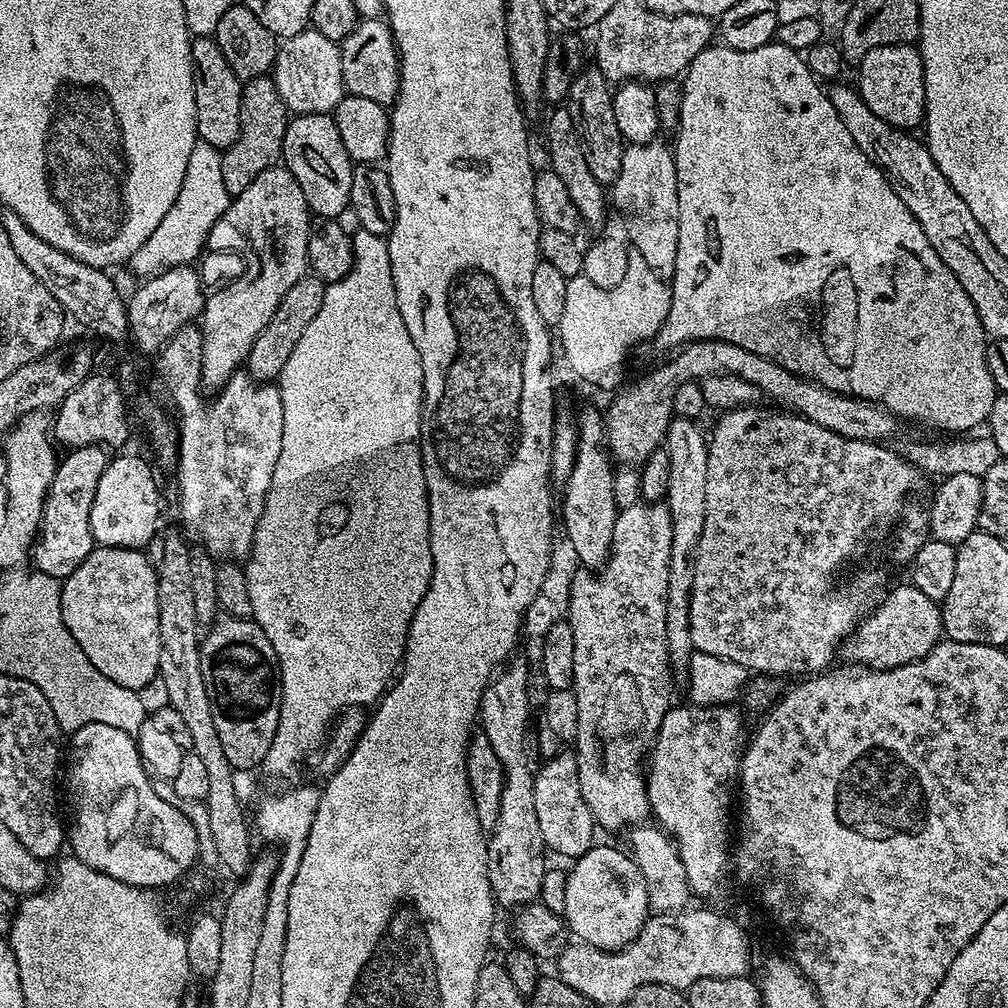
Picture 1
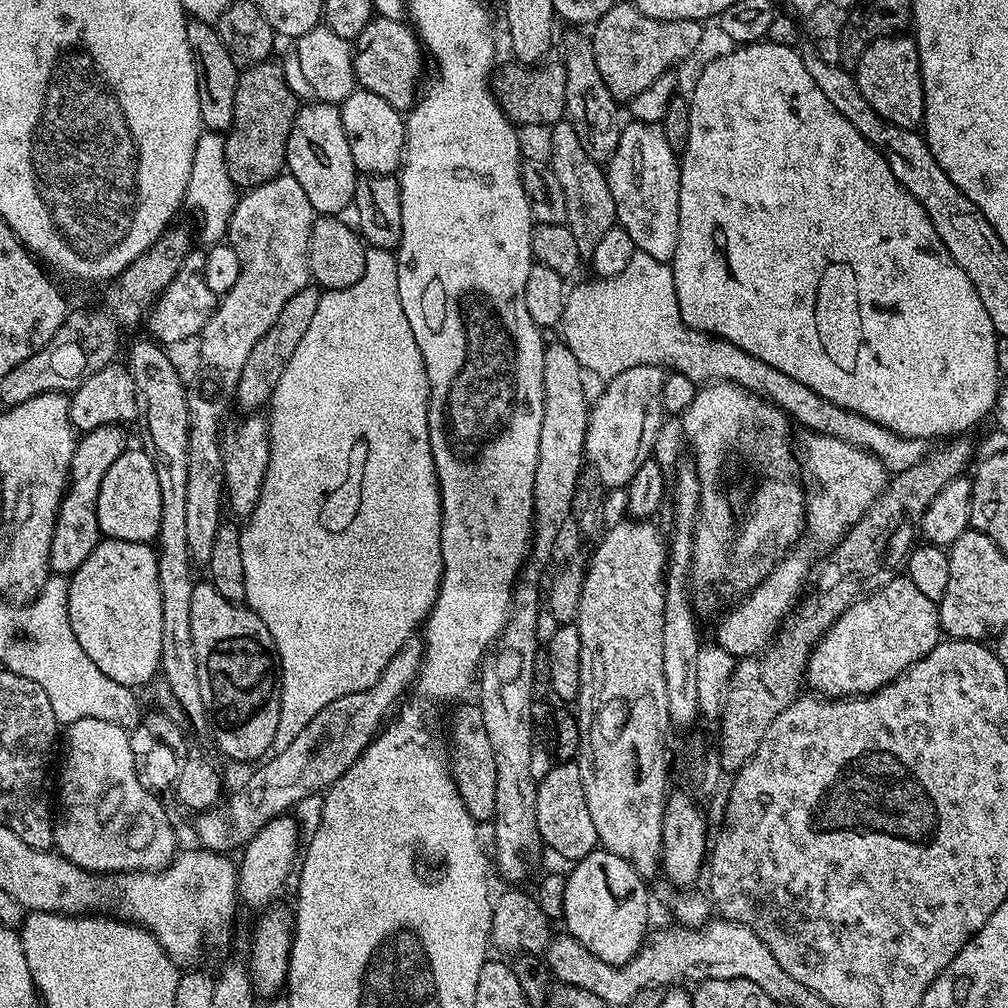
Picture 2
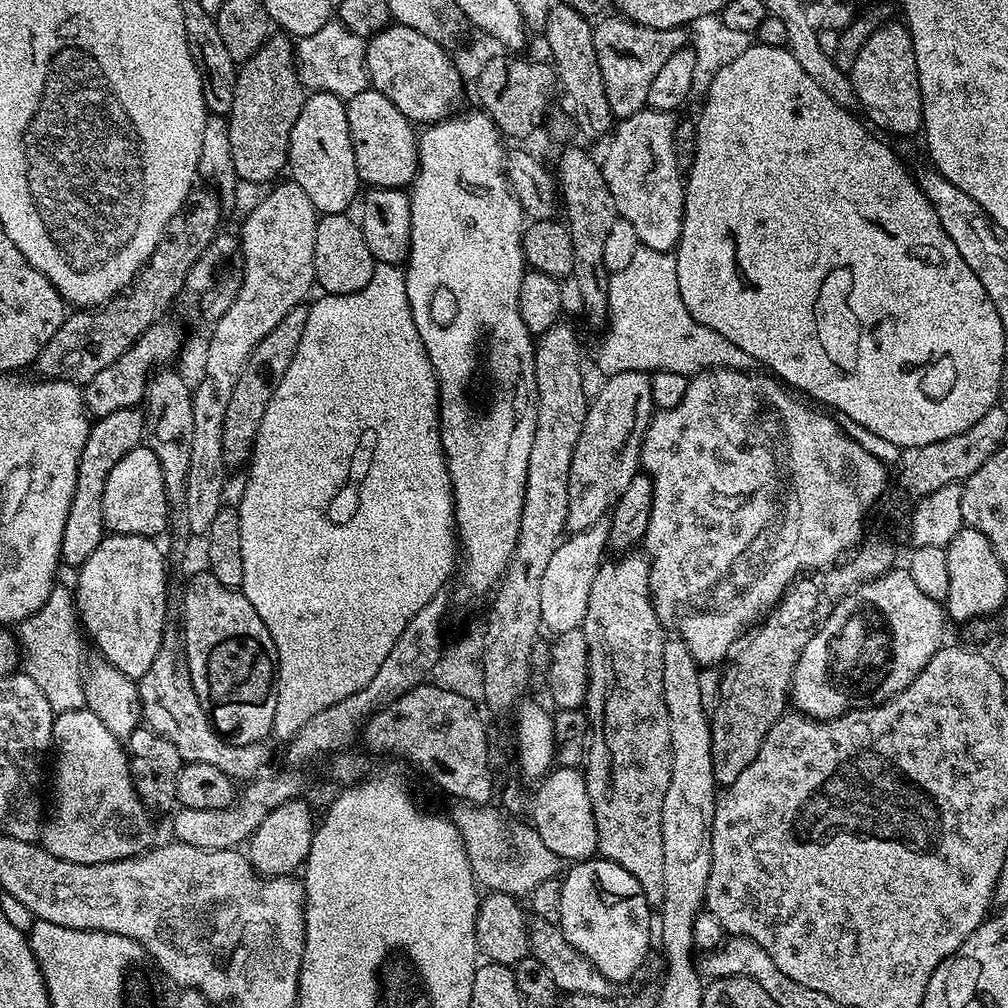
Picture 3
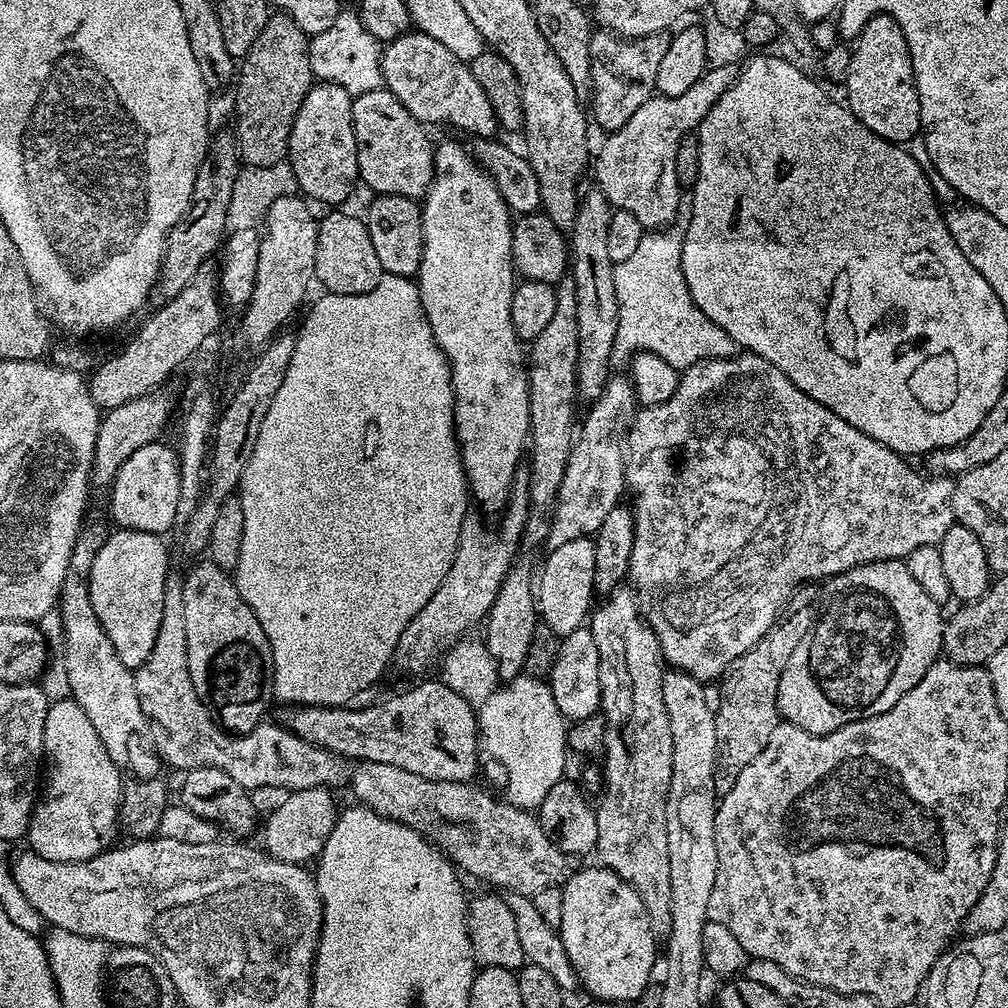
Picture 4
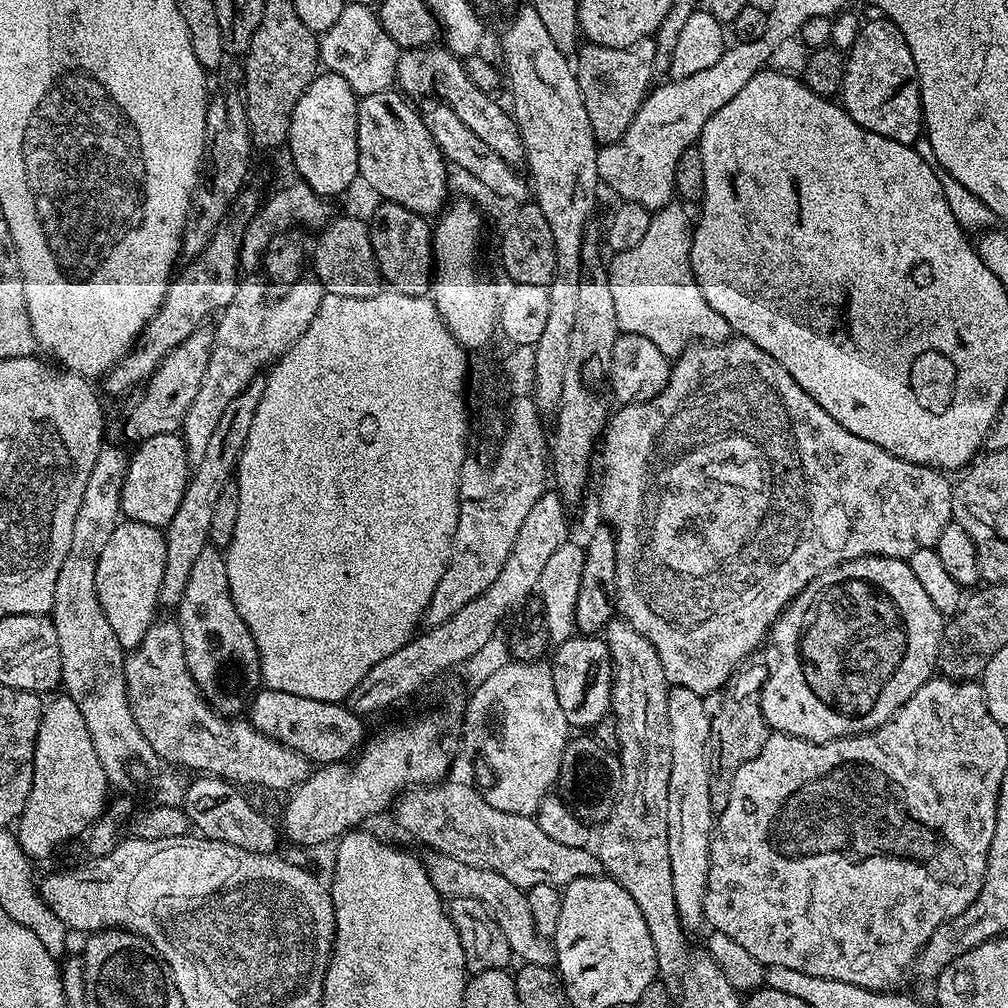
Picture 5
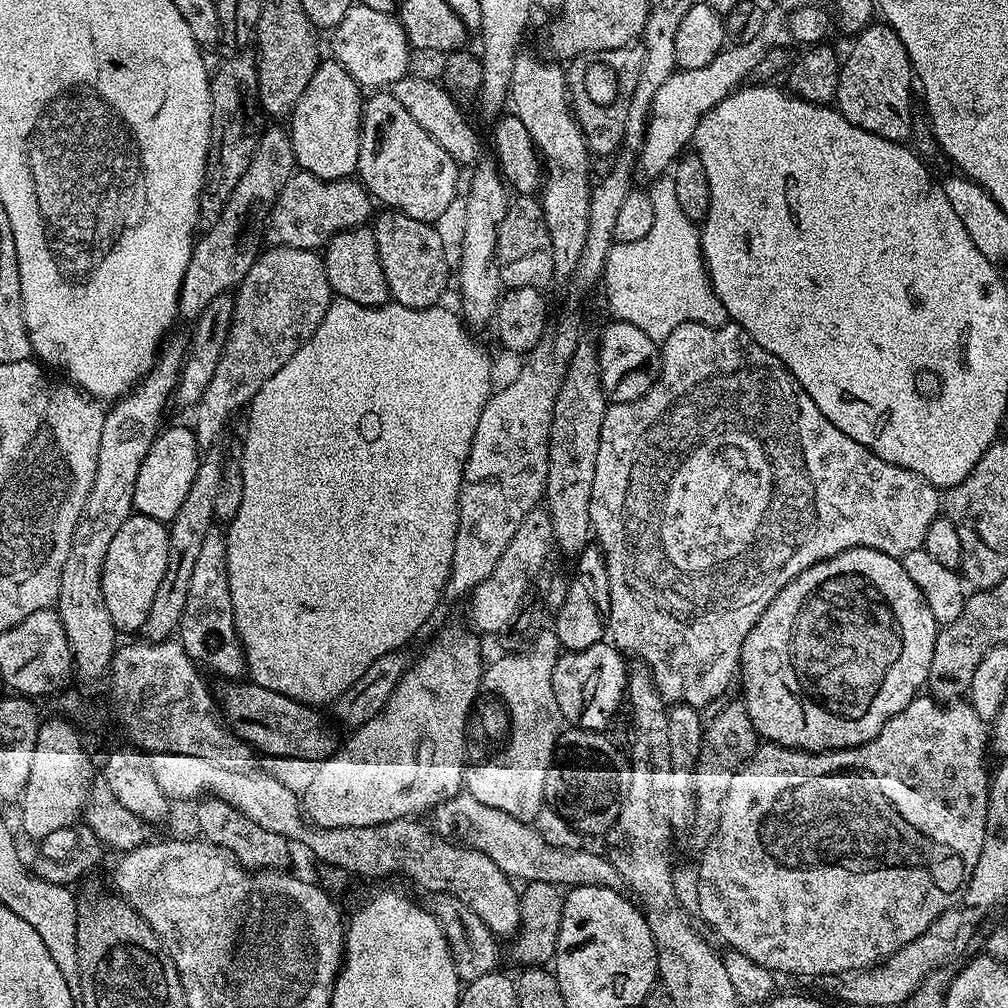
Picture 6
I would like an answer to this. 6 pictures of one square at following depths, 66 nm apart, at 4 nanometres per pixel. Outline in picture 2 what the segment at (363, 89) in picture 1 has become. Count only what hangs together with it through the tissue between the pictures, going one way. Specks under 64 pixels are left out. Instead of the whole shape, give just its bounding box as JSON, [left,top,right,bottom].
[352,16,426,114]

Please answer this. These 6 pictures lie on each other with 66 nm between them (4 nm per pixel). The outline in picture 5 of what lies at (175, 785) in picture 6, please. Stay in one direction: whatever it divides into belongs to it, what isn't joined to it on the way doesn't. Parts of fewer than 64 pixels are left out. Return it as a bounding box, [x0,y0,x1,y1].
[423,851,556,968]

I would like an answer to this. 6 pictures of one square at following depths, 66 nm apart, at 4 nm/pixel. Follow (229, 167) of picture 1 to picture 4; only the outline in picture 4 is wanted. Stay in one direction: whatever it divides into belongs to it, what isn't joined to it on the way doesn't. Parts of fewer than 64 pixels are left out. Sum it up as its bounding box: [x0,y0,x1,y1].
[234,12,314,170]

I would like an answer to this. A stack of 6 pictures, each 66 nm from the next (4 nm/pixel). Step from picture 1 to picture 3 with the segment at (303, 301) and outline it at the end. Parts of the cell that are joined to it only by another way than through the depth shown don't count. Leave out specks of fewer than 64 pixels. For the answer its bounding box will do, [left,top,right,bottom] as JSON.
[222,303,309,469]

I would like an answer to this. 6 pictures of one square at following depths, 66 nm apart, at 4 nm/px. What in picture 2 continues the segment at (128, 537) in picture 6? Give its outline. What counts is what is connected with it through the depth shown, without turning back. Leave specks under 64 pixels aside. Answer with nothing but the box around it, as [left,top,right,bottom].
[68,539,162,690]

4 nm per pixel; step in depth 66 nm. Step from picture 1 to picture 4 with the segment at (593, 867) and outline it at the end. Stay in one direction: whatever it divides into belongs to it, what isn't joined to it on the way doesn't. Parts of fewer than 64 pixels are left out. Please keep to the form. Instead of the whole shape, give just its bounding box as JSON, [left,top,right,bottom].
[558,867,658,1002]

